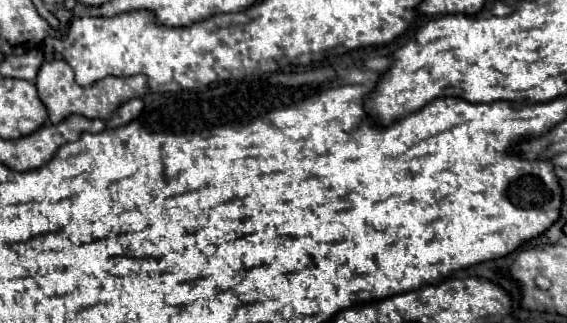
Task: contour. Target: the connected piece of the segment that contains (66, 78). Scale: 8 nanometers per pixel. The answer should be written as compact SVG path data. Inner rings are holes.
M63 60L45 62L39 68L35 86L37 86L37 92L39 92L39 98L41 98L43 106L47 108L51 124L59 124L63 118L67 118L71 114L79 114L79 116L85 116L89 120L95 120L95 118L109 120L117 106L121 106L123 102L127 102L131 98L141 98L141 96L147 94L147 78L141 76L141 74L139 76L127 76L127 78L107 76L107 78L95 82L89 88L81 88L73 78L71 66Z

